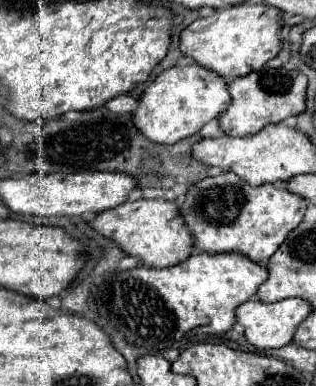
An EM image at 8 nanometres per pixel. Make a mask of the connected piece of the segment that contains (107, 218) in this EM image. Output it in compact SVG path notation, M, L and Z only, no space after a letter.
M165 199L125 201L115 209L97 213L89 221L89 227L95 233L111 239L125 255L137 257L143 261L143 265L153 269L177 265L193 251L193 243L189 243L189 231L185 231L185 225L181 219L177 219L177 205Z

